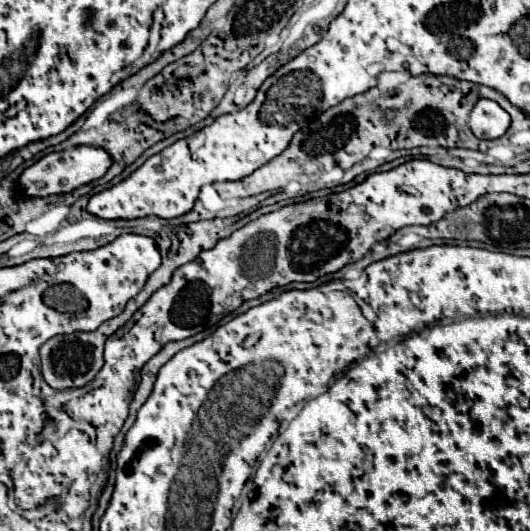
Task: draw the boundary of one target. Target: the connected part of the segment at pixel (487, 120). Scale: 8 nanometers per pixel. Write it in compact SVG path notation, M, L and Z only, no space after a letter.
M482 98L474 104L468 124L476 138L494 140L504 136L506 130L510 128L510 114L498 102Z

